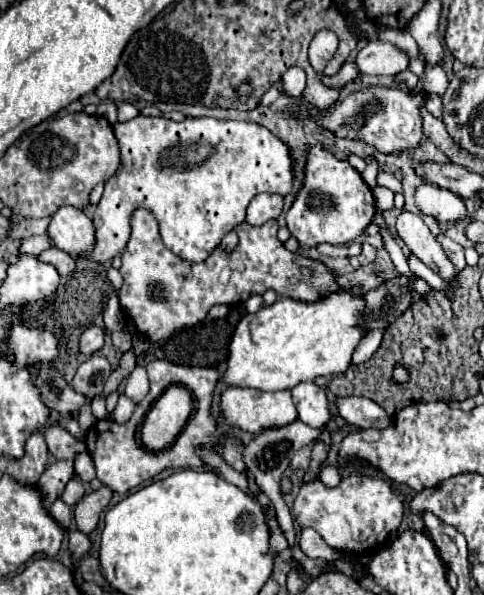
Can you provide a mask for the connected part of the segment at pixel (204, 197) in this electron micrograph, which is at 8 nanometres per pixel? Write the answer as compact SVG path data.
M138 115L132 121L116 123L114 135L120 145L120 167L106 181L104 195L97 204L92 218L96 243L86 255L86 259L96 263L110 261L124 251L130 237L130 213L136 207L148 207L154 213L162 229L162 241L174 255L190 263L202 263L220 245L228 231L246 221L246 209L252 197L264 191L274 191L286 197L292 191L294 159L288 145L256 123L218 121L210 117L186 117L176 123L162 117Z

